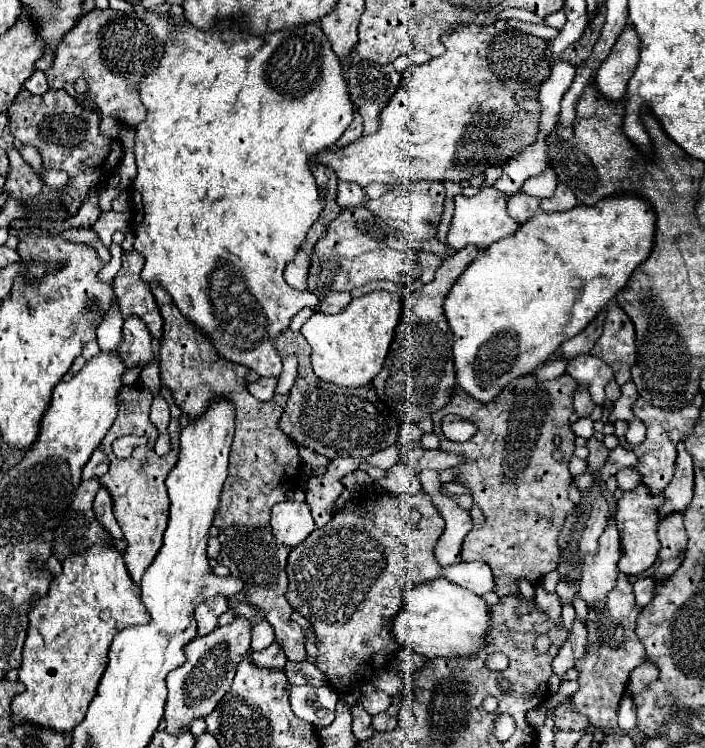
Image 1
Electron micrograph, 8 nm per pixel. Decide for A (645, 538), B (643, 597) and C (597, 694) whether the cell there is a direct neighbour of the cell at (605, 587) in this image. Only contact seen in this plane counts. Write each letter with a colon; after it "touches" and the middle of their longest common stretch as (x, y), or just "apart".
A: touches (620, 542)
B: apart
C: touches (607, 593)

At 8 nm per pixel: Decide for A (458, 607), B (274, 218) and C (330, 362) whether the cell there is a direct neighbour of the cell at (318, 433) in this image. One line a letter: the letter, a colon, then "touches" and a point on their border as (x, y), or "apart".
A: apart
B: touches (275, 345)
C: touches (319, 377)

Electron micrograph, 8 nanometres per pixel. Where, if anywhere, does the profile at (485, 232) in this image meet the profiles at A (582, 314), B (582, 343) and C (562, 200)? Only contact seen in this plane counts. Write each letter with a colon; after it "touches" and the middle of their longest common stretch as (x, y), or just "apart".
A: touches (500, 238)
B: apart
C: apart

